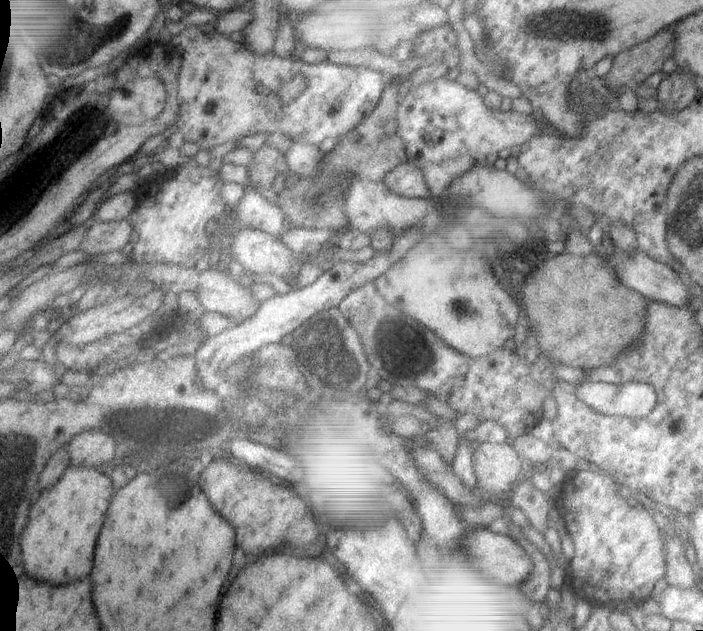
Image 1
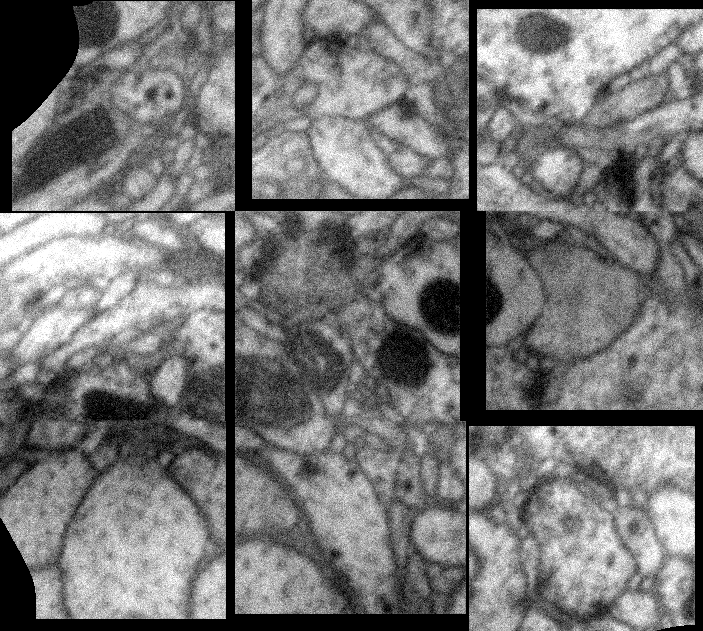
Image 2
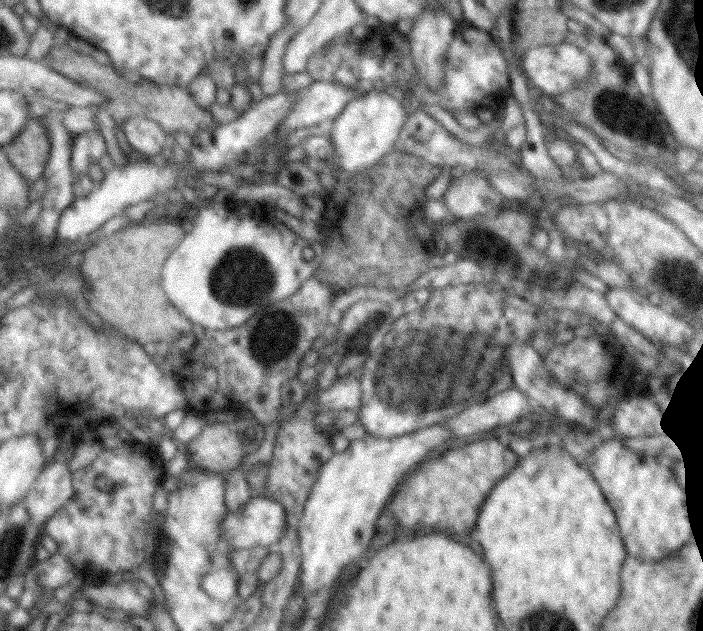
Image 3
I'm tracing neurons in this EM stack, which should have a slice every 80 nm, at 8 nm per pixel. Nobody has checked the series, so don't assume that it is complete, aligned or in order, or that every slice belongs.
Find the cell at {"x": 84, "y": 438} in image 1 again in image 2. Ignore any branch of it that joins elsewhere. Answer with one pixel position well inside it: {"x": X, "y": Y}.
{"x": 60, "y": 429}

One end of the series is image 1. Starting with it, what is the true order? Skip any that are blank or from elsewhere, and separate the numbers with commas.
1, 2, 3

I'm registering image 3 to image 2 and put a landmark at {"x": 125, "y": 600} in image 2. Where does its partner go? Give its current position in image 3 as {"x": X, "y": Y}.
{"x": 555, "y": 584}

